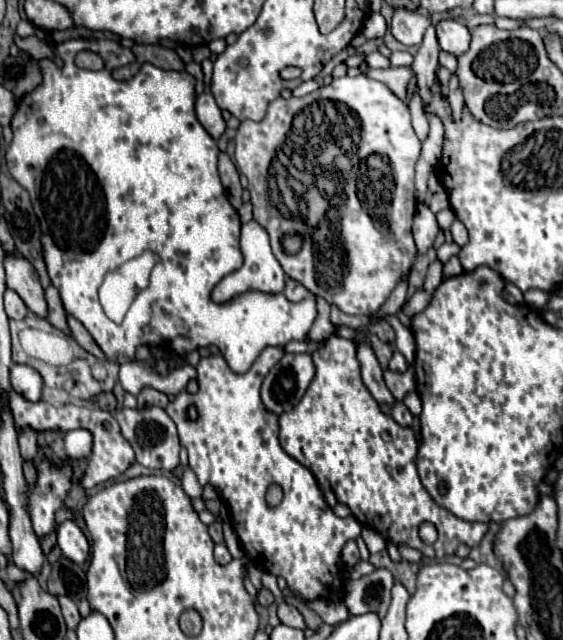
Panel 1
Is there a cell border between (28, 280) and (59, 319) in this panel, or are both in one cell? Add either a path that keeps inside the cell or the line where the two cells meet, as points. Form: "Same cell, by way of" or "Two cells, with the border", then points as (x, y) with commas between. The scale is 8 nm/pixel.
Two cells, with the border (44, 290), (48, 306), (47, 319)

